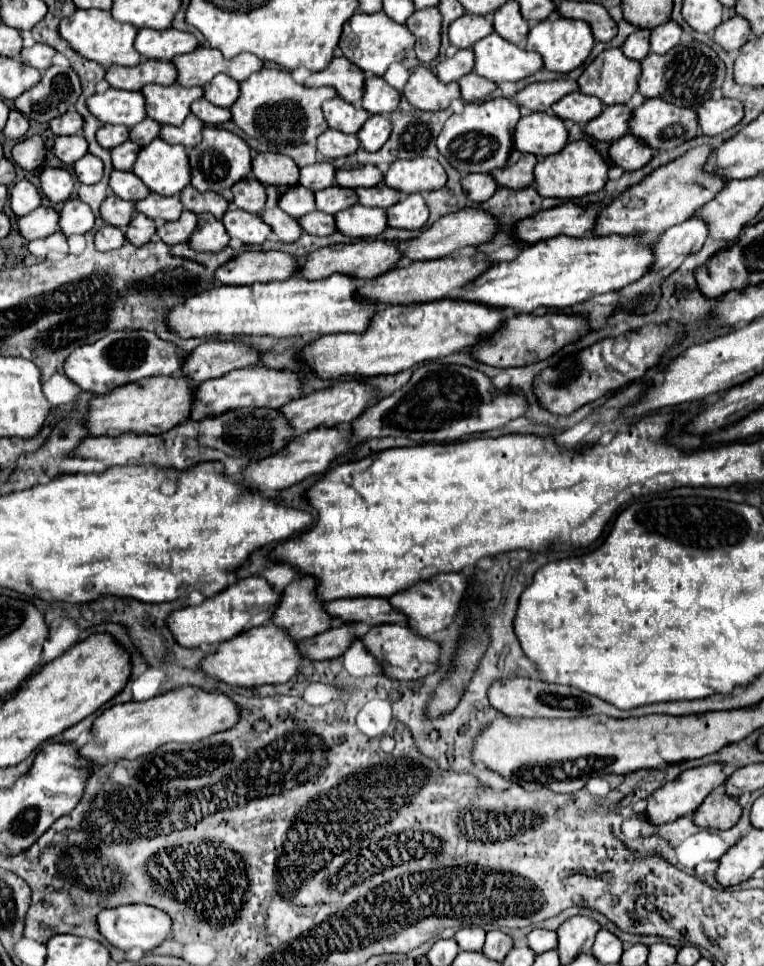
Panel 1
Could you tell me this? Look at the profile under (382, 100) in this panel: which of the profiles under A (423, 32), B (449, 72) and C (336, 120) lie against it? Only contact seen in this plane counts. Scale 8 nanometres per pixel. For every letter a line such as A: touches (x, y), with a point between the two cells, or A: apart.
A: apart
B: apart
C: touches (364, 109)

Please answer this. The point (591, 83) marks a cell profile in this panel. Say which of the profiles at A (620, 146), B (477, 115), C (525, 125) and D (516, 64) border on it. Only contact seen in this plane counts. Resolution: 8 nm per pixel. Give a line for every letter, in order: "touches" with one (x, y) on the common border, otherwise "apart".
A: apart
B: apart
C: apart
D: apart

